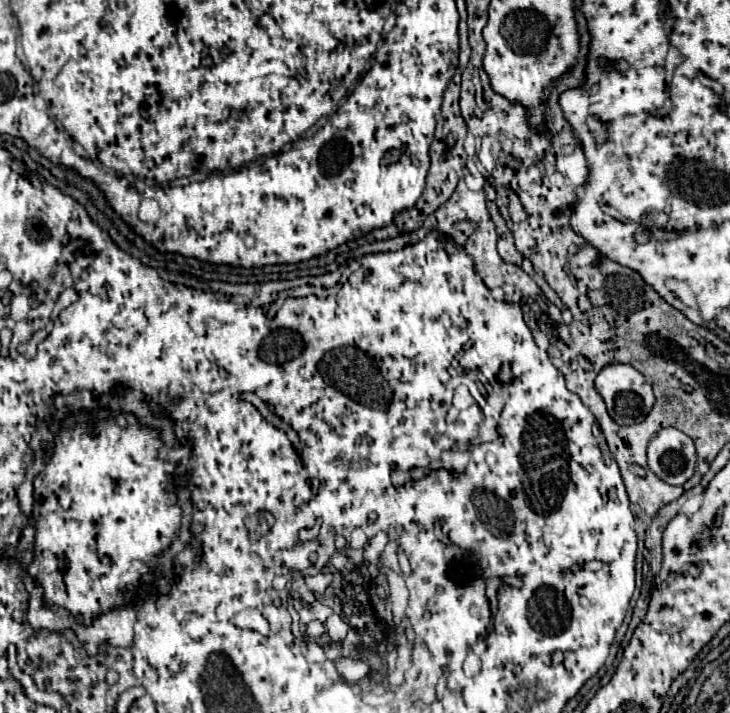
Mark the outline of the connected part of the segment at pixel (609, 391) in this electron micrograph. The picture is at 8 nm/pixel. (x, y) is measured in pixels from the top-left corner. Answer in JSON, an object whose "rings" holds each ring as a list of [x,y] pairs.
{"rings":[[[607,364],[595,378],[595,388],[597,392],[603,396],[607,410],[611,414],[611,418],[621,424],[621,426],[629,426],[629,424],[637,424],[643,422],[645,416],[651,412],[655,396],[653,396],[653,388],[649,384],[645,384],[645,376],[641,372],[637,372],[631,364]]]}

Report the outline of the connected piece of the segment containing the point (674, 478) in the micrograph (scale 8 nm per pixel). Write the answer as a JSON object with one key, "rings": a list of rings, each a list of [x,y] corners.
{"rings":[[[663,428],[647,446],[647,464],[663,482],[681,486],[695,472],[695,444],[677,428]]]}

